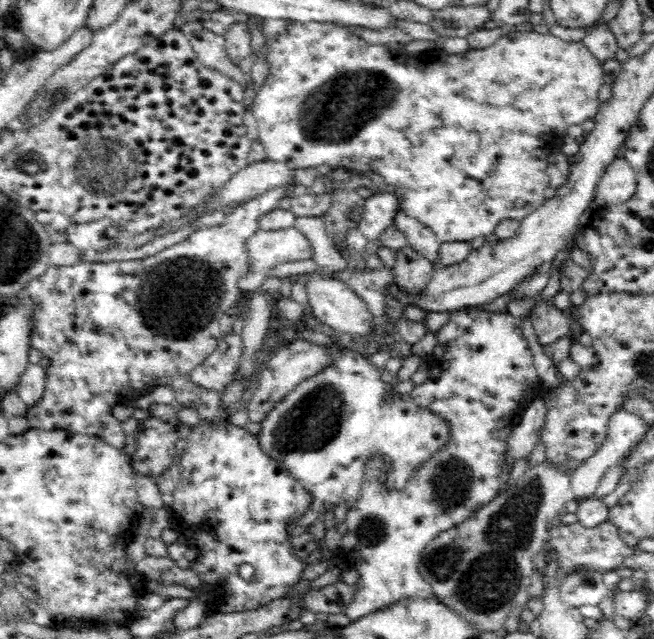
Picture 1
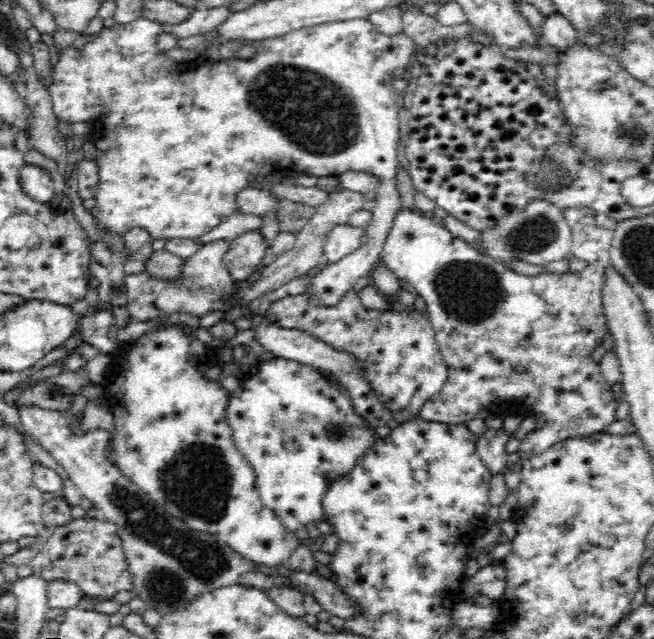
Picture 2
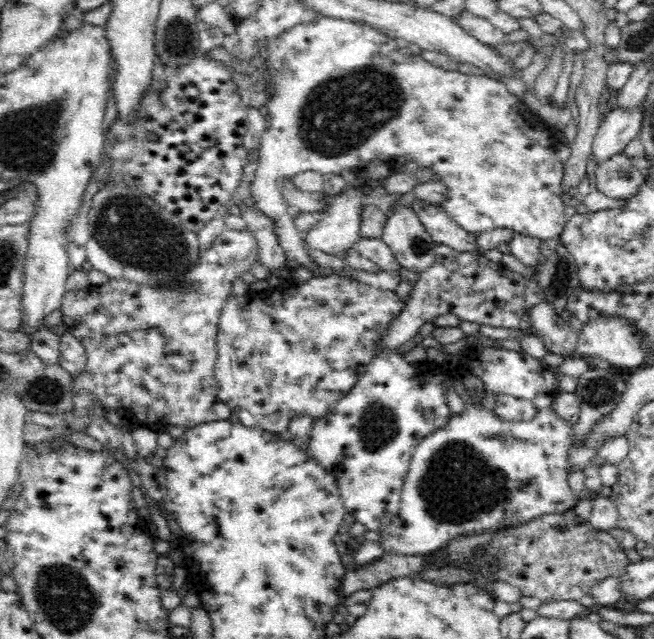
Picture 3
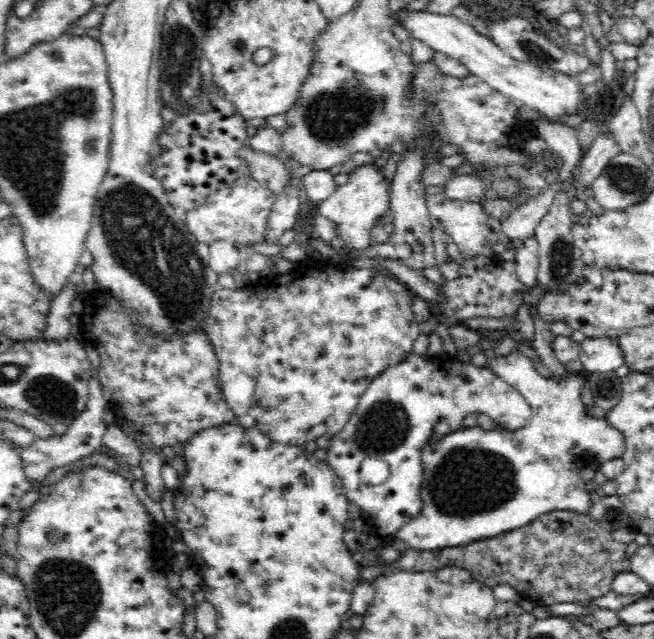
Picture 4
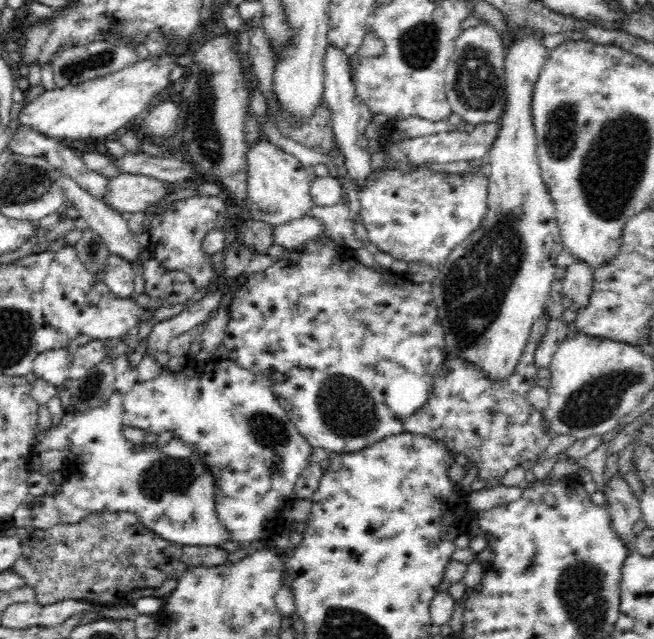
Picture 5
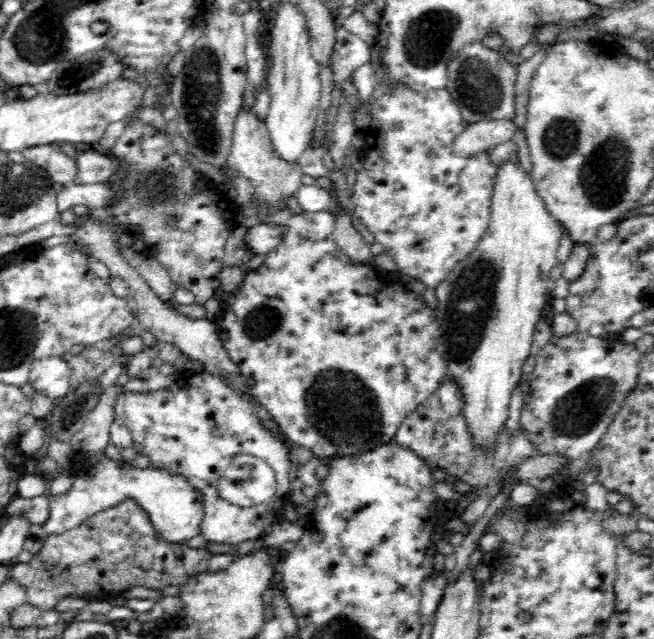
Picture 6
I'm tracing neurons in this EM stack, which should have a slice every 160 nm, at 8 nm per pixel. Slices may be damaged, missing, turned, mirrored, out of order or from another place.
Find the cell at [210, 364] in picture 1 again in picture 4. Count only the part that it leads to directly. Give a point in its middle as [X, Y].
[294, 366]

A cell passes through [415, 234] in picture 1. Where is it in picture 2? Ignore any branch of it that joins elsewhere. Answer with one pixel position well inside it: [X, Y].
[205, 282]

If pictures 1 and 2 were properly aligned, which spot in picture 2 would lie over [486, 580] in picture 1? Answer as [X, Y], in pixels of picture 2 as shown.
[167, 580]

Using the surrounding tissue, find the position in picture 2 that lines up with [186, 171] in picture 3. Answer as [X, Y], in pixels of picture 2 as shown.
[467, 171]

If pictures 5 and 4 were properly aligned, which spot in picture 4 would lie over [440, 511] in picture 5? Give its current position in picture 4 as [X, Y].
[213, 511]

